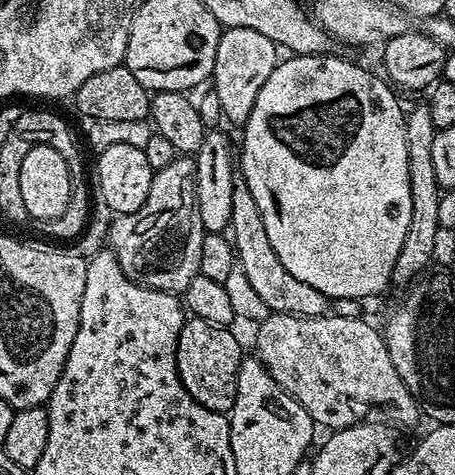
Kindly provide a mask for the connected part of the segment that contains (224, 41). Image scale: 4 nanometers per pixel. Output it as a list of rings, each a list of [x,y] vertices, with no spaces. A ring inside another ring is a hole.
[[[226,28],[216,44],[216,64],[212,75],[212,88],[220,99],[222,117],[228,123],[235,122],[238,128],[245,127],[252,108],[256,105],[256,96],[264,88],[268,76],[278,67],[280,48],[268,36],[261,32],[252,32],[252,28]]]

